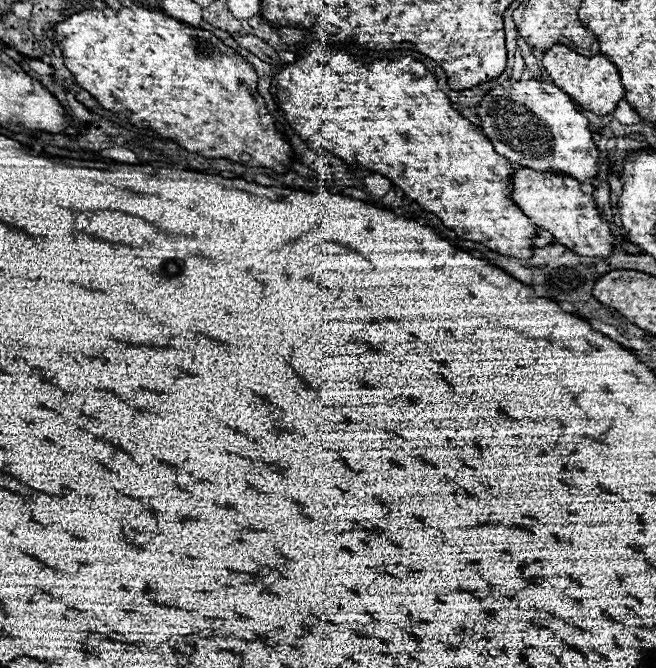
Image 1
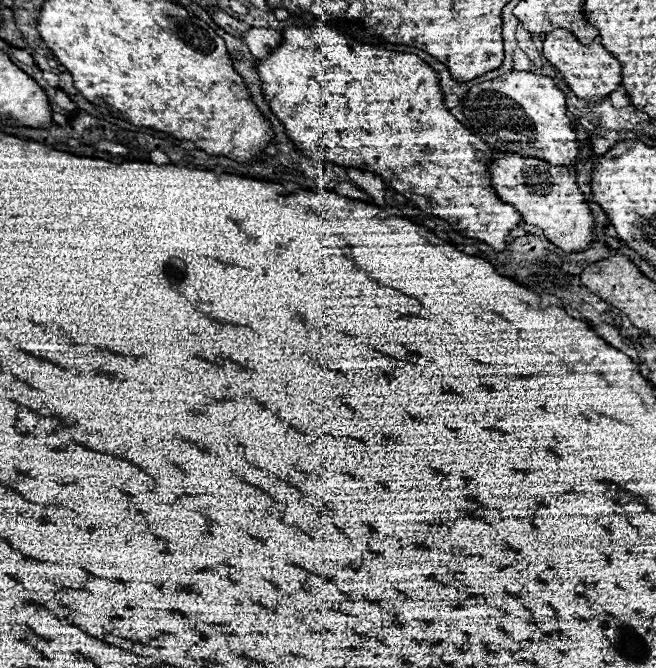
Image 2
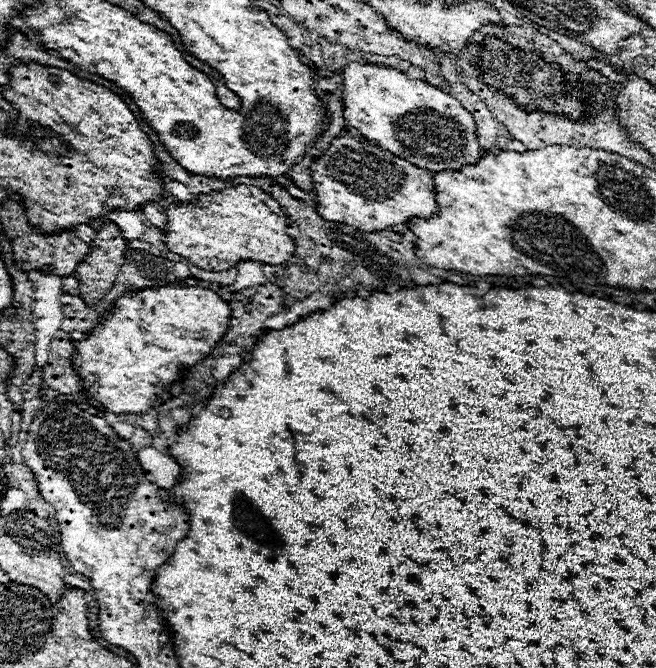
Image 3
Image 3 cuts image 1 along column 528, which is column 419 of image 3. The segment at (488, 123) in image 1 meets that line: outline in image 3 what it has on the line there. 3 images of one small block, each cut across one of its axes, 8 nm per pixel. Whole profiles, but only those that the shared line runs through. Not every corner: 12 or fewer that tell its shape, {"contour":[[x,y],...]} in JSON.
{"contour":[[352,62],[344,118],[430,172],[476,164],[472,114],[404,72]]}

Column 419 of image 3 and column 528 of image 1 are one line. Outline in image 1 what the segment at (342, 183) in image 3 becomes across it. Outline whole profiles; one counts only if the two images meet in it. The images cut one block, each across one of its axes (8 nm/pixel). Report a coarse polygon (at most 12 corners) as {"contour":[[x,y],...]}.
{"contour":[[518,168],[512,202],[576,254],[612,254],[580,182]]}

